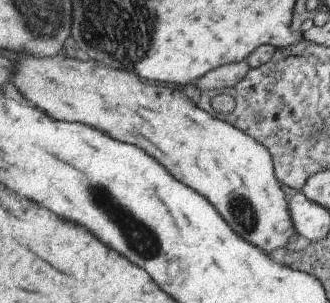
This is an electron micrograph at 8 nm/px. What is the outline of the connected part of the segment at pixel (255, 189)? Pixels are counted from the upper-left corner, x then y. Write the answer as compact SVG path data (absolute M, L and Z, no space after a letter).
M27 55L25 61L19 65L17 85L35 105L41 105L49 113L53 113L53 117L93 125L97 129L105 129L105 133L113 133L119 141L129 141L133 145L141 145L141 149L149 149L149 153L153 153L153 157L157 157L157 161L161 161L169 169L169 173L181 177L181 181L193 185L193 189L197 189L199 193L205 193L205 197L209 197L209 201L213 201L213 205L217 205L217 209L221 209L221 213L229 217L233 229L237 229L237 233L241 233L247 241L253 241L253 245L259 245L261 249L271 253L279 247L287 248L291 243L296 230L287 197L276 173L272 151L263 141L258 141L255 135L245 133L245 129L215 117L207 110L199 109L187 97L187 93L175 93L171 87L161 83L145 83L137 73L125 69L111 69L61 57L37 59Z

